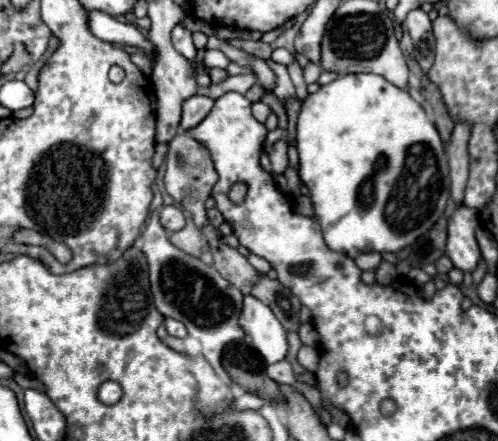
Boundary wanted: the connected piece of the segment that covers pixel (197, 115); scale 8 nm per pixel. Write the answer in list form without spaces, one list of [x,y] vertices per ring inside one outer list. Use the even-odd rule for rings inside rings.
[[[191,96],[189,100],[183,102],[183,118],[181,118],[181,128],[189,130],[193,126],[197,126],[213,108],[213,100],[207,96]]]

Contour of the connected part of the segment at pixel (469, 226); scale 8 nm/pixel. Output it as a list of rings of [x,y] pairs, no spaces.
[[[459,206],[449,220],[449,238],[447,238],[447,256],[451,258],[457,270],[473,272],[479,266],[481,250],[475,240],[475,228],[479,224],[477,212],[467,206]]]

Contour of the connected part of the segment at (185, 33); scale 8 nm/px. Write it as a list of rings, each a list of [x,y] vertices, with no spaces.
[[[177,24],[175,28],[173,28],[173,46],[175,46],[175,50],[177,52],[181,52],[187,60],[193,60],[195,58],[195,46],[193,46],[193,40],[191,40],[191,32],[185,28],[185,26],[181,26],[181,24]]]

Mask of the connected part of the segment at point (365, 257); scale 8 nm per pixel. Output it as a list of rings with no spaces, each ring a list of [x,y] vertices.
[[[369,252],[369,254],[359,254],[355,258],[357,266],[361,270],[377,270],[379,264],[381,264],[381,254],[375,254],[375,252]]]

